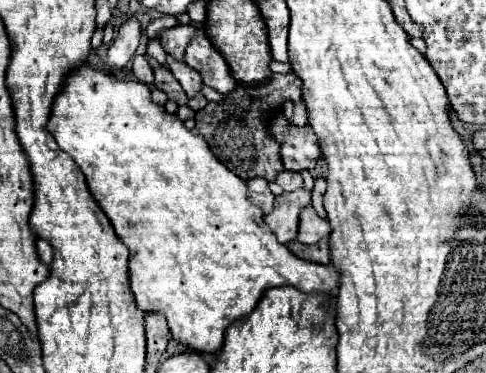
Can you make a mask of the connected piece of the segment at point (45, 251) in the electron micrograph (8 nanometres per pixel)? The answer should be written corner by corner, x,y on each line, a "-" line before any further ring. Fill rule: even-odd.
38,239
36,241
36,253
38,253
38,259
44,265
50,265
50,261
52,261
52,247
44,239

